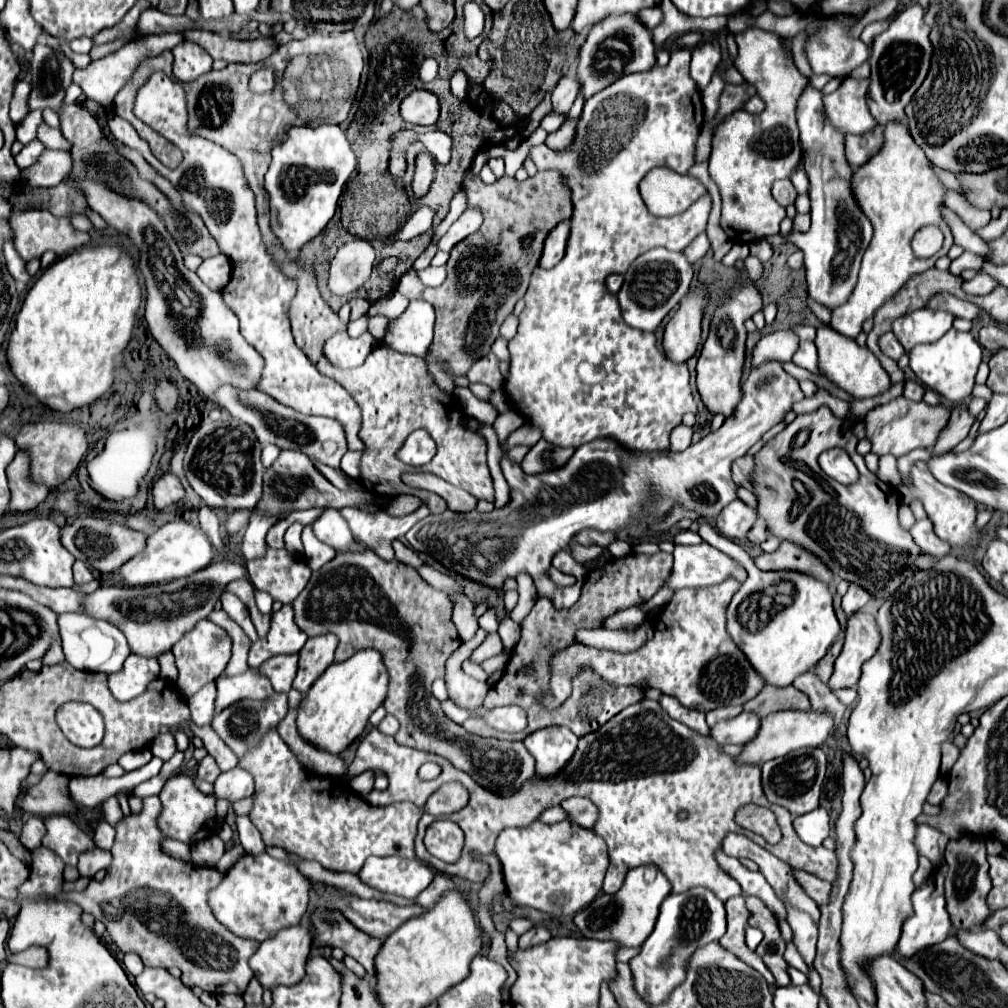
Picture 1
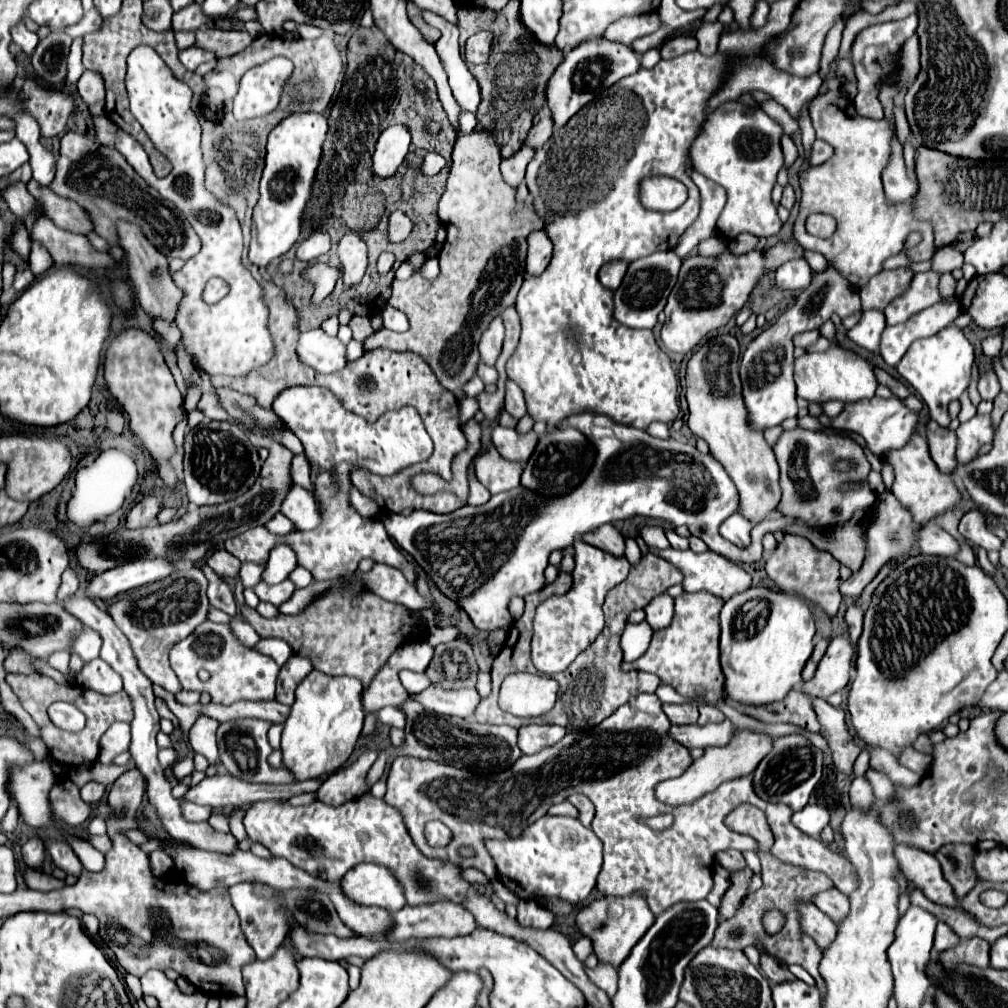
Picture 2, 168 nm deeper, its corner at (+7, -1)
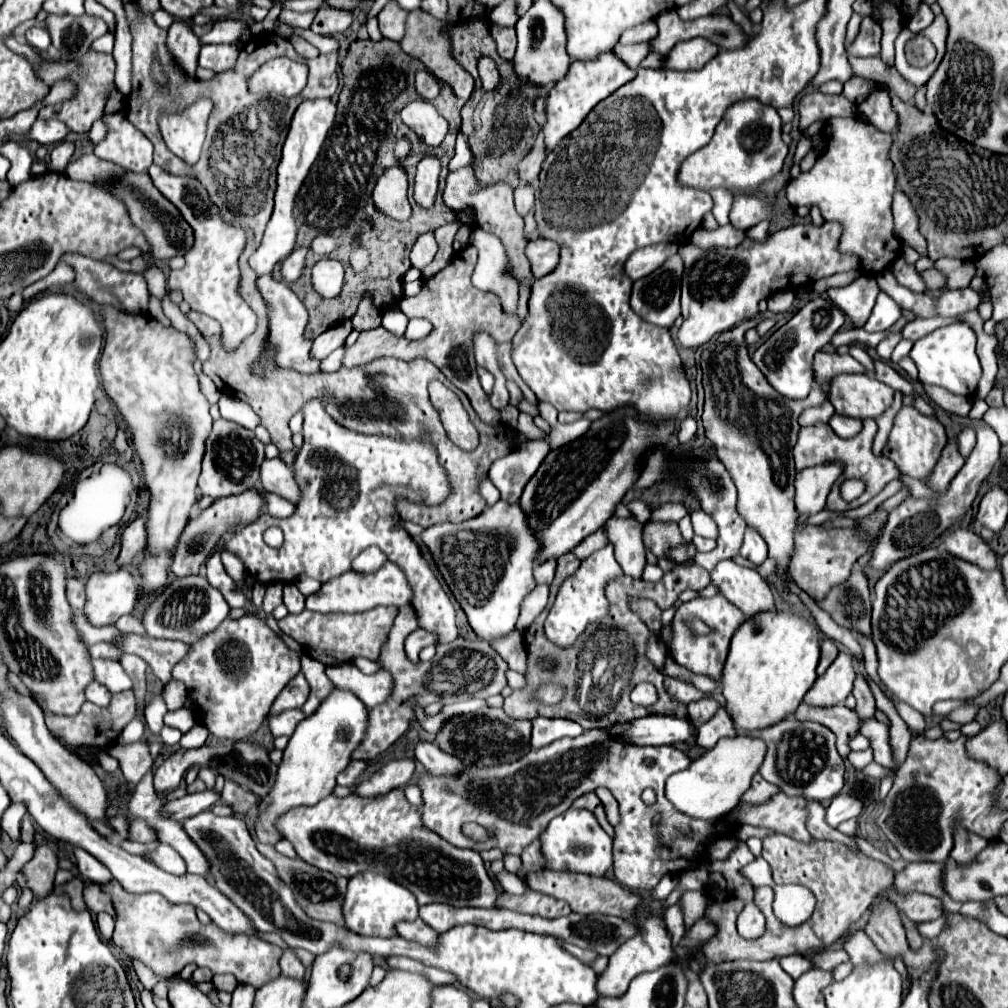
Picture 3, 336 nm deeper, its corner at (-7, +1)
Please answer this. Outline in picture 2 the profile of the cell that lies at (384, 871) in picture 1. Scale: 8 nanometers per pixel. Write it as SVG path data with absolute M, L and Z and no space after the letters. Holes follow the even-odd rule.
M357 864L341 878L341 890L361 906L379 906L387 912L401 910L407 902L395 876L377 864Z

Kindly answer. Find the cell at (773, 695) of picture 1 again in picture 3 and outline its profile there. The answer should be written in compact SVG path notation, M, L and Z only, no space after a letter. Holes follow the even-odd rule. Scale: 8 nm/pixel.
M805 702L793 714L795 720L813 720L827 726L837 736L837 750L845 758L849 750L849 740L859 732L859 718L855 718L855 710L849 710L845 704L835 704L829 708L809 706Z

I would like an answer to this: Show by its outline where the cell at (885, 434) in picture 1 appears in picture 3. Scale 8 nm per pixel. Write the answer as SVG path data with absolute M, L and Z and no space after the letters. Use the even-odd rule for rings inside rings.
M845 374L831 384L829 400L841 416L857 420L879 418L893 404L893 390L875 376Z

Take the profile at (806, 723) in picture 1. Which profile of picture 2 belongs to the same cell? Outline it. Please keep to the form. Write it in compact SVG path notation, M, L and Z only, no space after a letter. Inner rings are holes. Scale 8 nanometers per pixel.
M741 730L735 732L729 740L729 744L725 746L715 746L715 748L705 748L703 756L693 760L693 764L677 778L669 778L669 780L661 780L655 788L655 796L669 806L681 806L681 804L693 804L697 798L705 796L707 792L717 790L723 782L727 780L735 780L741 776L749 776L757 764L767 756L767 752L771 750L771 738L765 734L755 734L749 730Z

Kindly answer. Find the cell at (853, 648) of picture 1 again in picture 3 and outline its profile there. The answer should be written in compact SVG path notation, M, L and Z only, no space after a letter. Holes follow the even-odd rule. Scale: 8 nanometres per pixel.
M841 650L835 662L827 668L827 672L815 680L811 690L805 694L807 704L815 706L831 706L845 702L845 698L851 694L855 682L855 668L853 668L853 656L847 650Z

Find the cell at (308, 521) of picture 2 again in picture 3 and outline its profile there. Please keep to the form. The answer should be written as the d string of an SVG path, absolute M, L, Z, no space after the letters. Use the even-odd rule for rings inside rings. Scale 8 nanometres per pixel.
M279 458L273 460L265 460L261 466L261 486L267 492L273 492L285 500L289 500L291 504L299 504L303 498L303 492L295 480L295 474L289 466L285 466L285 462L281 462Z

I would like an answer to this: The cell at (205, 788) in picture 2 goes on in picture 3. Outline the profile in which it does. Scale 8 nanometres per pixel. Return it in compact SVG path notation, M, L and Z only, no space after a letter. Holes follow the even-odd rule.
M213 788L213 790L203 790L203 792L197 792L197 794L187 794L179 800L171 800L167 802L167 814L175 814L177 822L183 820L183 818L189 818L189 816L195 816L203 810L209 810L215 802L221 800L221 794Z

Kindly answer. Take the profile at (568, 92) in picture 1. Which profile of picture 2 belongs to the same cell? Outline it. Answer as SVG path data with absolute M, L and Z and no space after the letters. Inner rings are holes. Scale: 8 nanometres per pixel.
M545 112L545 114L541 116L541 122L535 124L535 126L529 130L525 144L531 146L533 150L539 150L539 148L551 138L551 134L553 134L553 120L549 120L549 118L551 118L549 112Z

